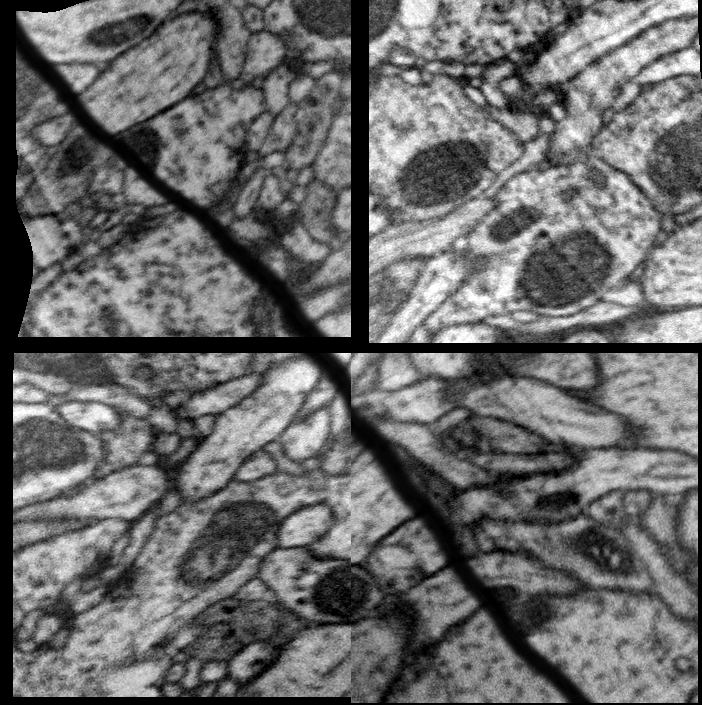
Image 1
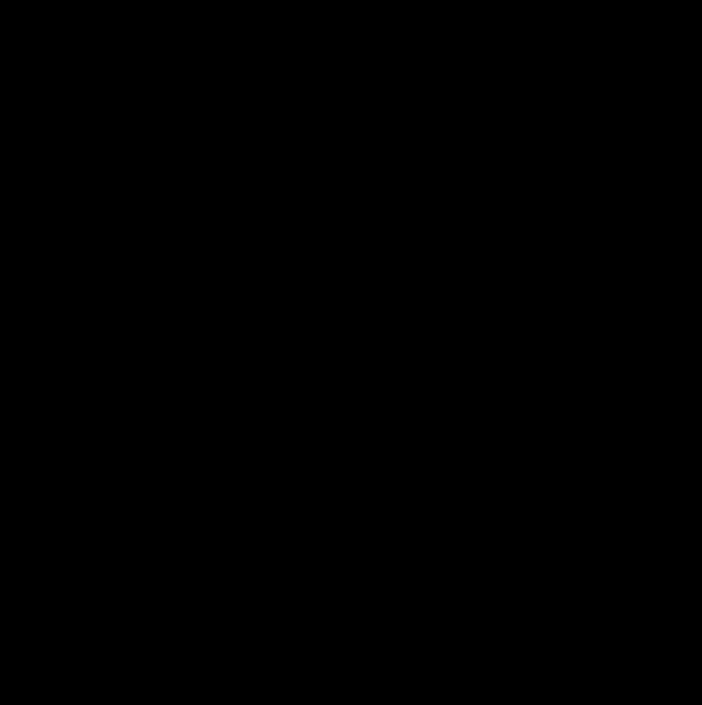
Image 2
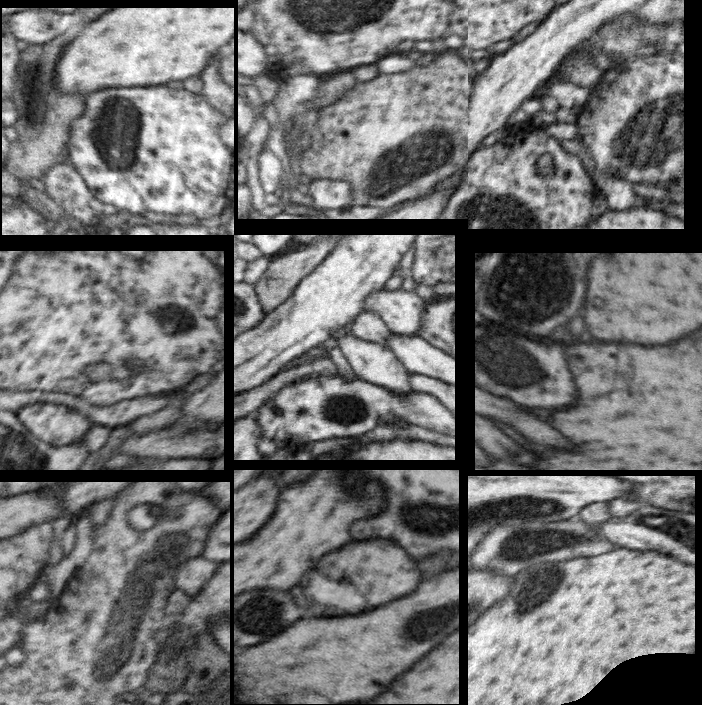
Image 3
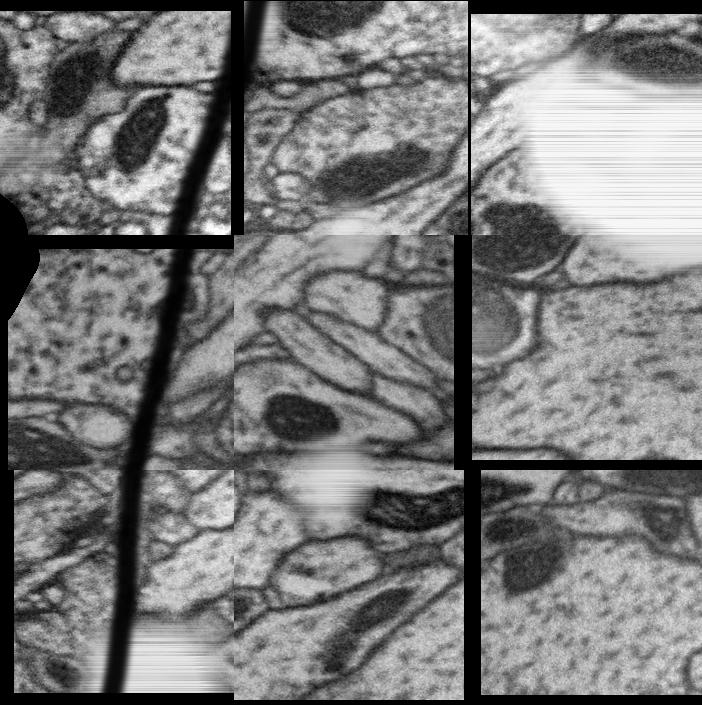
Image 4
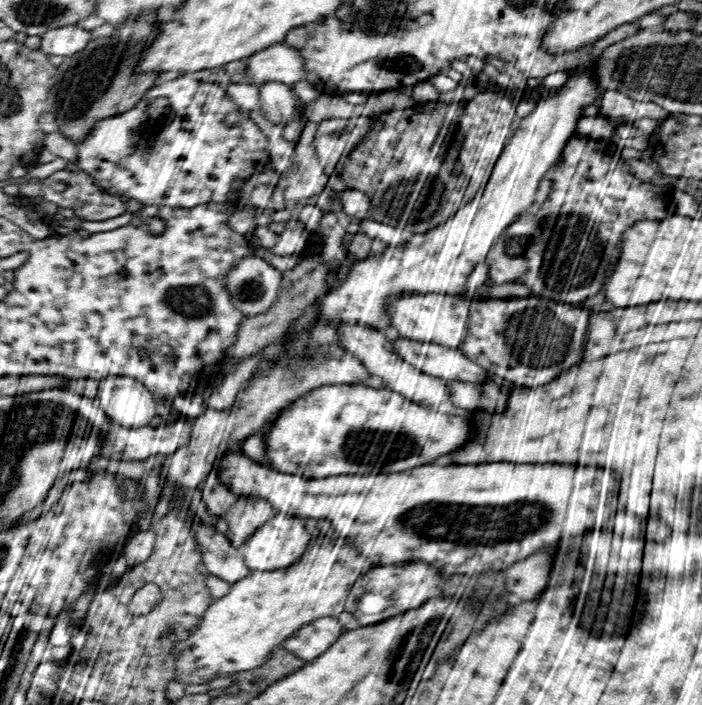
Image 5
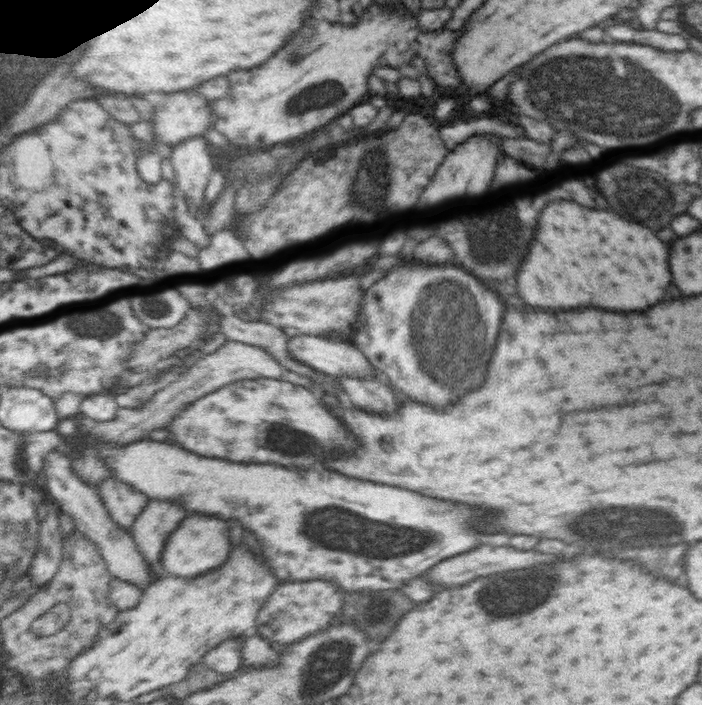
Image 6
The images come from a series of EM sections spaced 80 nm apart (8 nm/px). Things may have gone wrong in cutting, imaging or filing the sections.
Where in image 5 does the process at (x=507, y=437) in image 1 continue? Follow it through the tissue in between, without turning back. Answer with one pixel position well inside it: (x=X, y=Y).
(x=469, y=398)

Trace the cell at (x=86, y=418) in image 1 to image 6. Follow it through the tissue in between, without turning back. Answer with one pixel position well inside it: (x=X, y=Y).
(x=25, y=410)

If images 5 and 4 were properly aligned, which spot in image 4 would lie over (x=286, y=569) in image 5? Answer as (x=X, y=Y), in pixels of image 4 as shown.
(x=231, y=531)

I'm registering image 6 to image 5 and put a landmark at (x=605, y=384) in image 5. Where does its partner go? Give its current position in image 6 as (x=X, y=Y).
(x=523, y=425)

